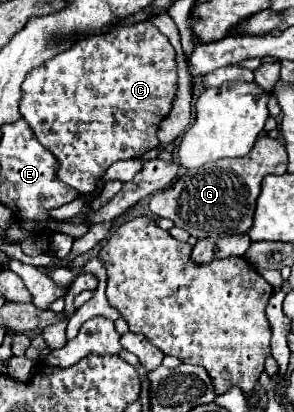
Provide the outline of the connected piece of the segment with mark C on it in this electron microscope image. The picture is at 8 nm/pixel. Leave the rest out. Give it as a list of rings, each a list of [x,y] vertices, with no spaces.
[[[146,20],[136,24],[118,24],[112,26],[110,32],[88,36],[64,54],[58,54],[28,72],[22,84],[24,96],[20,112],[38,142],[58,158],[58,178],[62,178],[62,182],[80,190],[80,194],[90,194],[96,188],[96,180],[110,168],[110,164],[140,158],[160,144],[156,130],[160,120],[168,116],[176,96],[178,74],[174,56],[176,52],[168,38]]]

